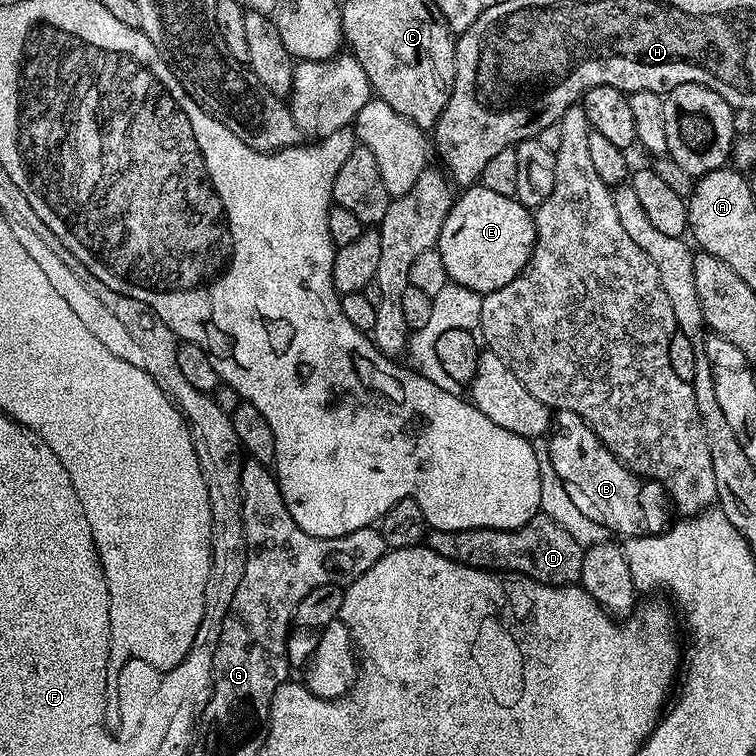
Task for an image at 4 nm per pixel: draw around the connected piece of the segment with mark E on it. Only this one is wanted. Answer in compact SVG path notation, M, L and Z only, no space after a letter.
M477 182L461 192L464 193L461 196L459 193L453 199L452 209L446 214L446 222L442 222L436 248L451 283L466 286L466 290L487 294L506 286L506 282L514 282L517 274L528 265L536 241L536 222L529 208L520 204L515 196L498 194L495 190L484 187L483 183Z

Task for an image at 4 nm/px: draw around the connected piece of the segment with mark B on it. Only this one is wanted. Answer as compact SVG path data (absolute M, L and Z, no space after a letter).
M560 412L558 423L555 425L551 436L552 441L548 444L546 459L551 462L552 468L558 474L560 481L567 484L571 489L570 499L573 500L574 506L578 506L578 510L582 510L582 514L586 514L586 518L591 518L592 521L598 522L609 533L617 532L620 538L653 536L669 527L670 520L664 517L664 504L666 508L664 489L656 482L642 483L641 477L637 476L635 472L631 472L629 468L625 468L624 463L597 438L594 430L590 430L587 422L582 418L578 418L578 414Z

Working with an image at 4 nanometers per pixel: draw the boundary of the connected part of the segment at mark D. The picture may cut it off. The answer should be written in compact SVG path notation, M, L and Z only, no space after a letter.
M537 514L520 528L471 528L470 530L431 529L426 546L450 562L470 568L487 568L489 572L517 572L543 584L575 584L580 579L585 549L558 522L549 516Z

